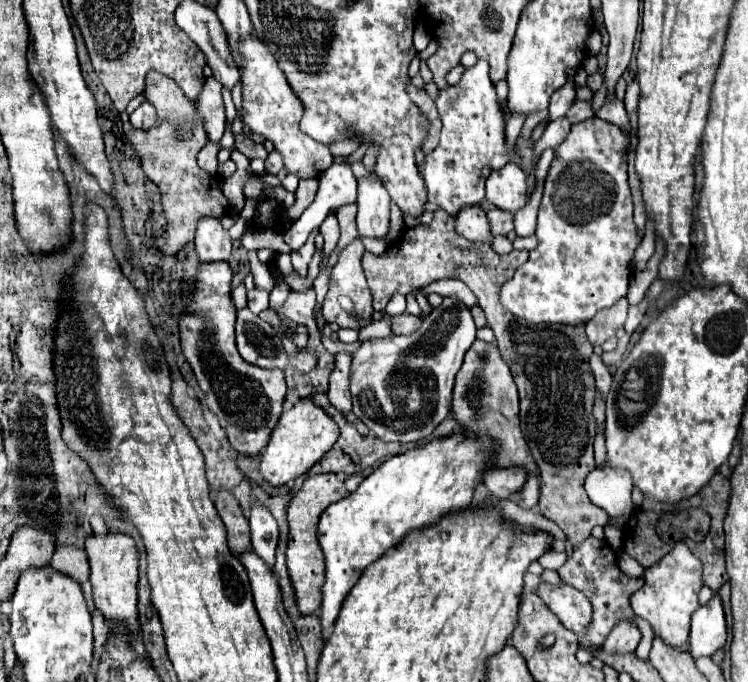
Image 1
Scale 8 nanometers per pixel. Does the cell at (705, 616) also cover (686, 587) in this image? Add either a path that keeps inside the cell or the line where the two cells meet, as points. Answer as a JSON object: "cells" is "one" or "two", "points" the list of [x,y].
{"cells":"two","points":[[688,644],[690,634],[690,621],[692,615],[702,605]]}

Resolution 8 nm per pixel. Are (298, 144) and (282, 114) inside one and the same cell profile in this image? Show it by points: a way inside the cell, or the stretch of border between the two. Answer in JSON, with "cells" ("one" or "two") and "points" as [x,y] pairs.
{"cells":"one","points":[[287,129]]}

